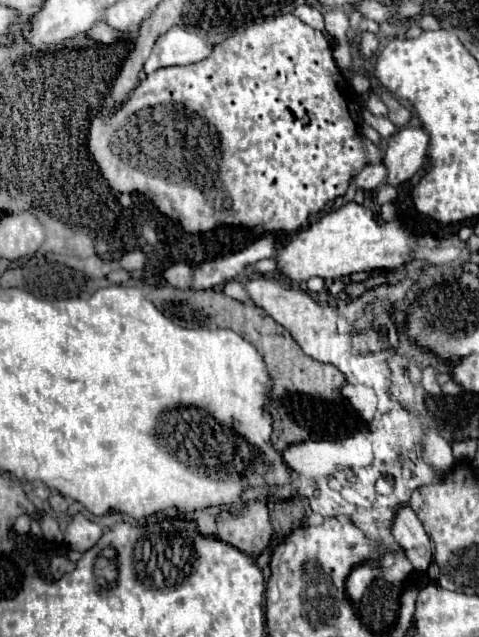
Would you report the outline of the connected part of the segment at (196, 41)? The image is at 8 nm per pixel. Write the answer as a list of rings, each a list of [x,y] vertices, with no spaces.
[[[172,26],[166,34],[156,40],[152,54],[144,64],[144,70],[146,74],[152,74],[154,70],[164,66],[200,62],[210,54],[210,48],[212,46],[208,46],[200,36],[190,34],[180,26]]]

